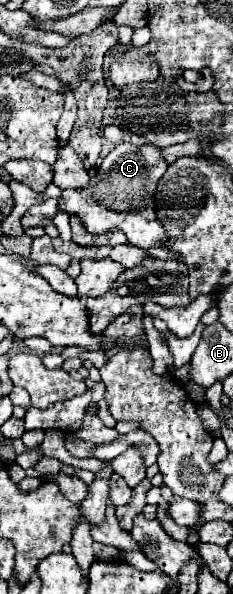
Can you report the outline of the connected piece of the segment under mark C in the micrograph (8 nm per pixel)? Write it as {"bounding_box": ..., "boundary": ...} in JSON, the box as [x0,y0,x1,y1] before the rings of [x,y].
{"bounding_box":[59,142,169,248],"boundary":[[[123,142],[115,146],[99,166],[99,174],[91,178],[91,190],[79,192],[79,208],[77,208],[77,190],[63,190],[59,198],[59,208],[67,214],[77,214],[85,224],[85,230],[91,234],[103,234],[109,230],[125,232],[127,240],[139,248],[155,248],[163,246],[167,232],[157,218],[155,210],[155,188],[159,178],[169,168],[169,162],[163,160],[163,148],[155,144],[135,146],[131,142]]]}

